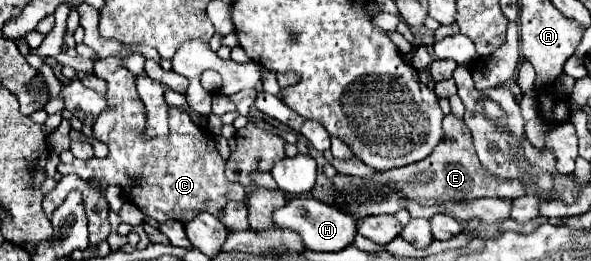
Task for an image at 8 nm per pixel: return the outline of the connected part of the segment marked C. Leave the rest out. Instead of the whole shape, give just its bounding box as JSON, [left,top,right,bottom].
[58,47,246,223]

